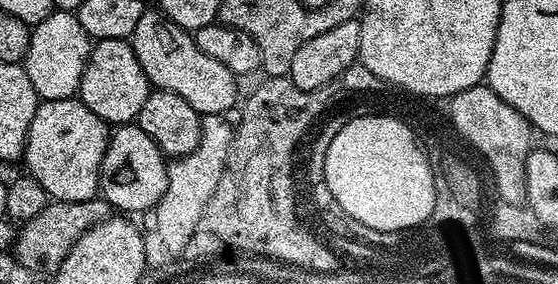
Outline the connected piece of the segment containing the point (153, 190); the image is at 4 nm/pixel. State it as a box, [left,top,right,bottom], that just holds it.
[99,125,168,216]

